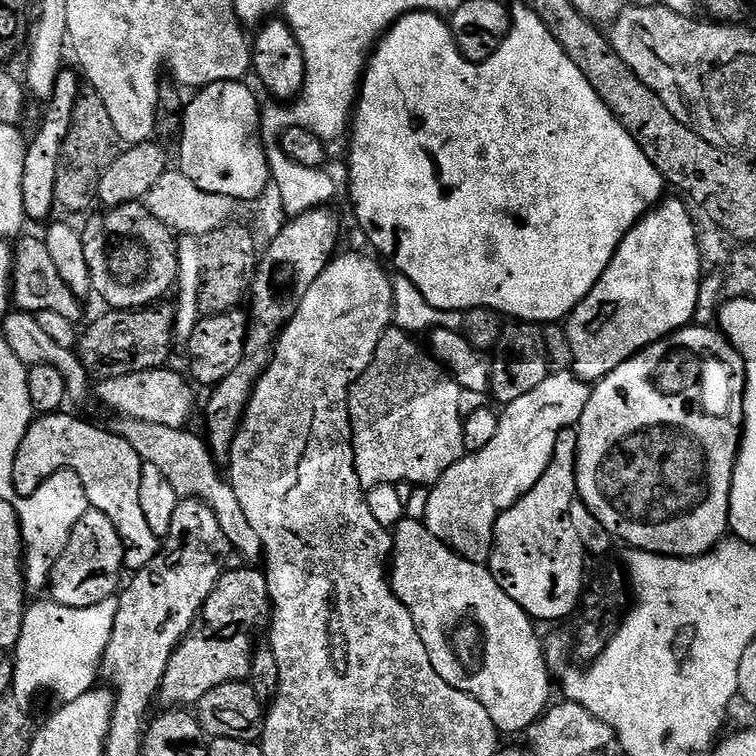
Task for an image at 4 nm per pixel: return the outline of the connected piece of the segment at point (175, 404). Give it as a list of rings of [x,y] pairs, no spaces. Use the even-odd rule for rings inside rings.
[[[172,366],[142,370],[138,374],[126,374],[122,378],[99,381],[95,385],[94,396],[97,396],[110,411],[116,412],[112,414],[117,417],[138,422],[158,422],[158,426],[182,428],[189,423],[187,420],[192,416],[193,385],[185,380],[172,369]]]

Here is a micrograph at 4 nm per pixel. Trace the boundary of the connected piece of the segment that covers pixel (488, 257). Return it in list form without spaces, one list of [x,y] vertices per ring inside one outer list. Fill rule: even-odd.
[[[524,3],[518,5],[517,8],[513,7],[510,15],[512,27],[508,30],[507,38],[502,42],[500,49],[482,64],[470,62],[456,49],[451,27],[445,21],[443,24],[440,21],[443,19],[434,12],[412,12],[408,16],[401,16],[380,37],[364,65],[364,74],[360,81],[354,111],[350,117],[352,153],[348,156],[348,188],[352,191],[352,208],[356,211],[356,220],[360,223],[360,228],[364,231],[365,238],[381,252],[381,254],[379,253],[381,257],[389,256],[392,259],[393,266],[397,268],[395,271],[399,275],[410,278],[410,282],[414,282],[414,286],[418,286],[418,294],[422,294],[422,298],[426,298],[426,302],[430,302],[430,306],[434,306],[438,310],[454,310],[461,314],[470,311],[471,308],[493,308],[495,312],[500,313],[501,317],[511,318],[516,322],[527,322],[543,326],[545,324],[555,324],[571,316],[572,312],[582,302],[582,298],[586,298],[586,294],[590,294],[590,290],[595,286],[600,275],[603,274],[606,266],[611,262],[612,256],[616,253],[616,248],[622,242],[622,238],[649,210],[660,203],[665,195],[666,181],[661,172],[652,165],[650,158],[646,158],[646,154],[642,154],[638,142],[634,142],[634,138],[630,138],[630,134],[620,125],[618,118],[614,118],[614,114],[608,109],[606,102],[602,102],[602,98],[598,98],[594,86],[590,86],[590,82],[586,82],[582,70],[578,70],[578,66],[574,66],[574,62],[570,62],[566,50],[562,50],[562,46],[558,46],[554,34],[550,34],[550,30],[546,30],[542,18],[538,18],[536,11],[527,3]]]

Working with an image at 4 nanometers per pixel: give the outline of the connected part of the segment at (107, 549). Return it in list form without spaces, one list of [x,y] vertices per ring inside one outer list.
[[[89,507],[68,535],[66,546],[48,580],[50,599],[55,604],[71,608],[94,606],[103,600],[113,599],[121,591],[120,575],[125,575],[125,572],[124,543],[120,541],[114,522],[110,522],[110,518],[98,509]]]

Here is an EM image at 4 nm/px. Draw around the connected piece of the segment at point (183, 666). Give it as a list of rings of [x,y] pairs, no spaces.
[[[244,567],[248,568],[236,568],[221,575],[210,598],[206,598],[197,614],[192,629],[174,650],[160,683],[158,700],[164,703],[161,705],[195,706],[214,690],[214,686],[235,680],[247,681],[254,647],[252,632],[269,623],[274,609],[268,593],[267,575],[259,567]]]

